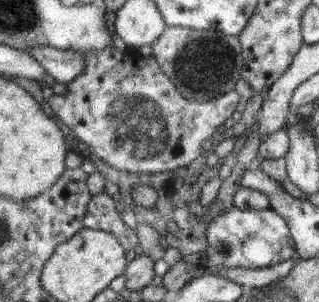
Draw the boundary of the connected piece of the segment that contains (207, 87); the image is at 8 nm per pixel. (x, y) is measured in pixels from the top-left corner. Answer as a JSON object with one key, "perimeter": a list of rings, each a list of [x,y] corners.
{"perimeter":[[[166,25],[164,32],[162,32],[162,34],[151,44],[151,46],[152,46],[151,54],[157,60],[157,63],[160,65],[160,68],[162,69],[162,72],[172,81],[172,84],[174,84],[174,86],[178,89],[178,92],[181,92],[181,95],[183,97],[186,97],[187,99],[198,102],[218,98],[219,96],[226,94],[226,92],[230,92],[232,89],[234,89],[236,81],[239,78],[241,78],[240,69],[242,68],[242,64],[241,64],[240,41],[238,40],[237,36],[224,34],[220,31],[220,29],[203,31],[196,30],[193,28],[174,27]]]}

